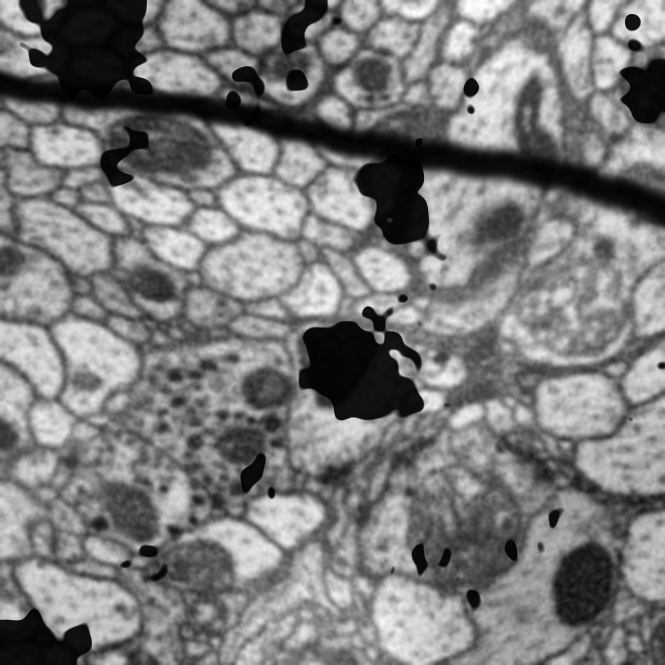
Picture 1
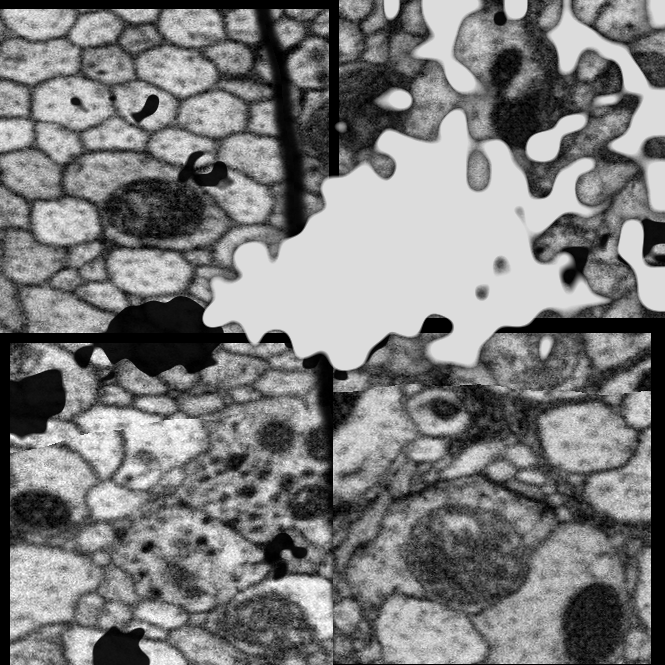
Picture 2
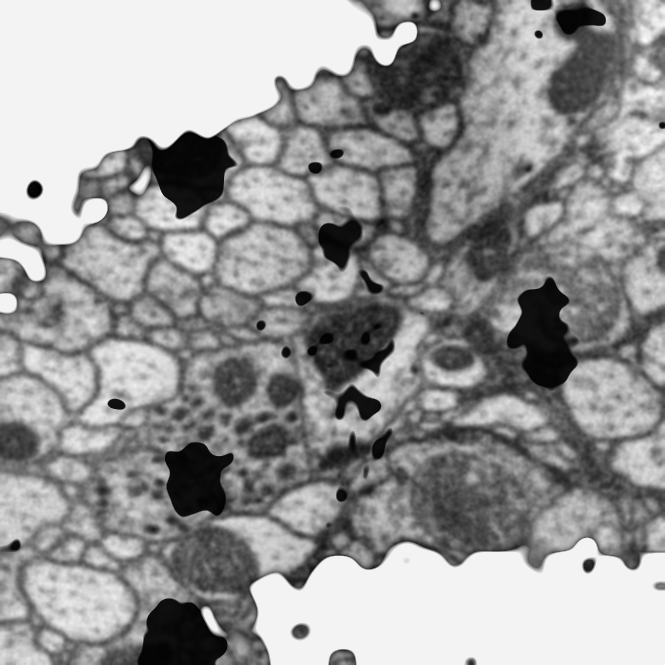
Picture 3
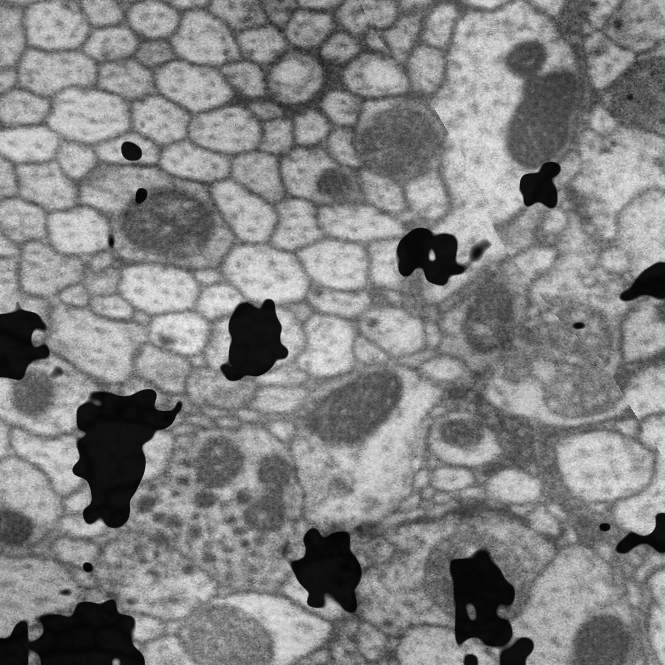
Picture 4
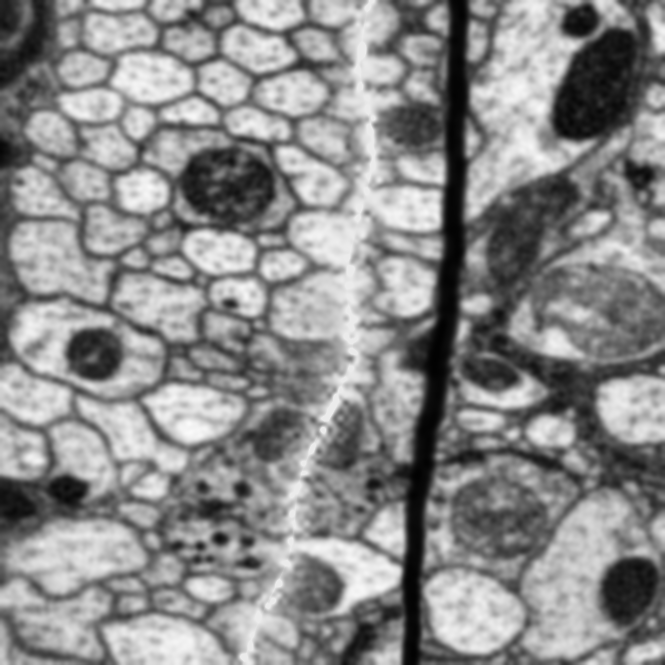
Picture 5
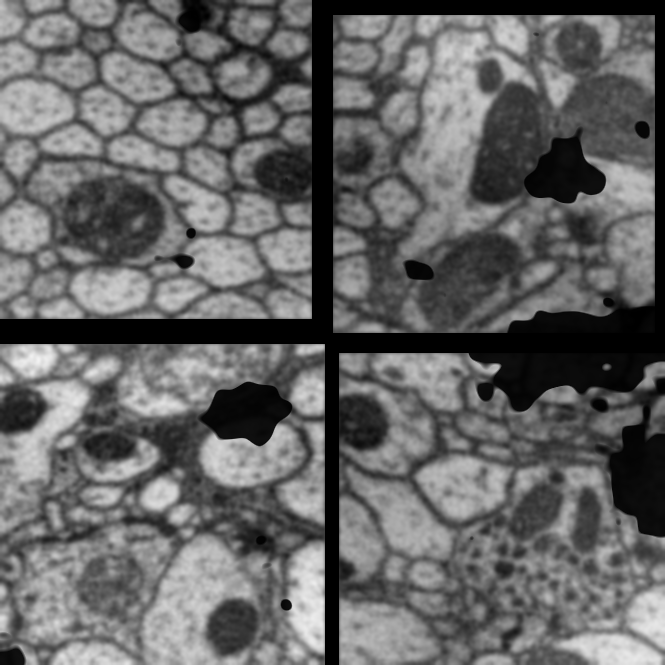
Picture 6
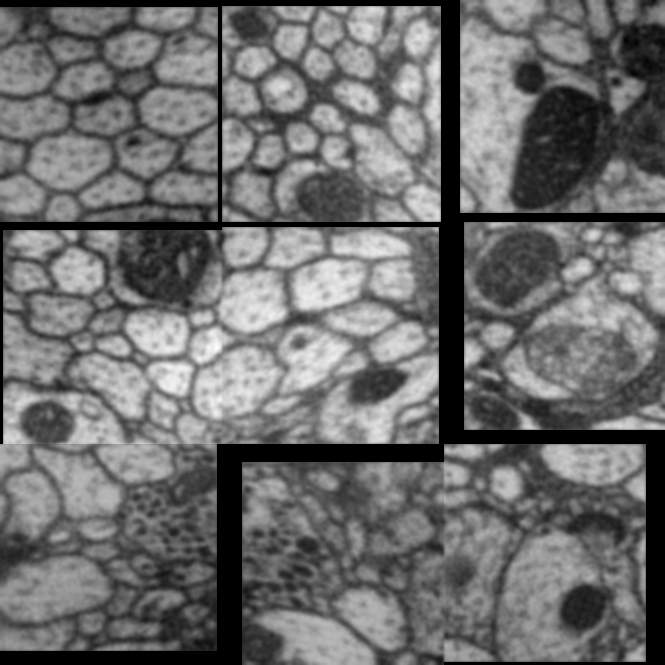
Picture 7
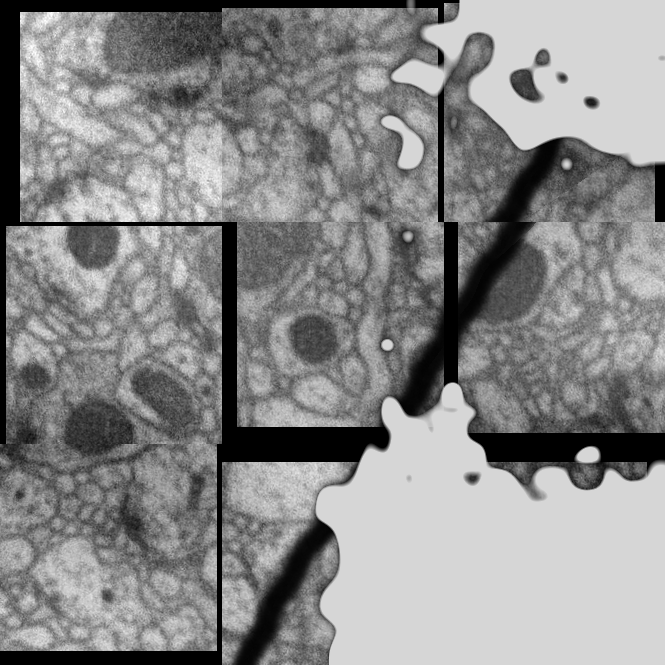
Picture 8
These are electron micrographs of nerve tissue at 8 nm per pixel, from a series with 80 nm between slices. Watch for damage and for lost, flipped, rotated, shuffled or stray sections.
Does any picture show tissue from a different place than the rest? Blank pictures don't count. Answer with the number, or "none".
8

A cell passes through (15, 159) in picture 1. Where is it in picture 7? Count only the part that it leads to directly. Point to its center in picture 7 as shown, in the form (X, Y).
(53, 316)

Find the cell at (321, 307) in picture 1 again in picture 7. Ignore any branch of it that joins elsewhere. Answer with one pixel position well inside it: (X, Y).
(315, 358)

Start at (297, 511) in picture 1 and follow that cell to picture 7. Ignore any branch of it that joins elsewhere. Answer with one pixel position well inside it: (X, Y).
(377, 616)

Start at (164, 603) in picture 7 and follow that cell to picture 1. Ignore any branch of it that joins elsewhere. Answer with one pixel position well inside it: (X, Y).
(113, 554)

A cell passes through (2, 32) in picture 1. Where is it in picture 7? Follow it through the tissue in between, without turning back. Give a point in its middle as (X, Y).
(20, 121)

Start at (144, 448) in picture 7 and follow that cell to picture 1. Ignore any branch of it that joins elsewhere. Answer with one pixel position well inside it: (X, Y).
(97, 361)

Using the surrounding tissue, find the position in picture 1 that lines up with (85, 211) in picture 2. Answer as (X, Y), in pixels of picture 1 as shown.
(92, 139)

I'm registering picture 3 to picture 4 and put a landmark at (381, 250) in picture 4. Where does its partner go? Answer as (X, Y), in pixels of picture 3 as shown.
(399, 182)

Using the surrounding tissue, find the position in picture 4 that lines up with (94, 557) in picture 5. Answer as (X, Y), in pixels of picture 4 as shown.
(44, 596)

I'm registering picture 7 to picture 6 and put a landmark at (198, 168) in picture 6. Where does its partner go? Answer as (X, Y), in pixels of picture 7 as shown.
(238, 193)

